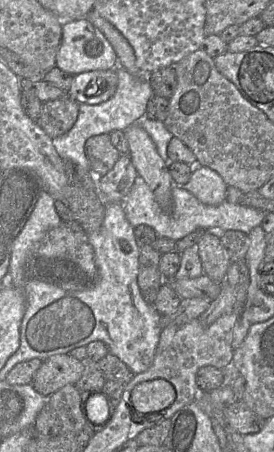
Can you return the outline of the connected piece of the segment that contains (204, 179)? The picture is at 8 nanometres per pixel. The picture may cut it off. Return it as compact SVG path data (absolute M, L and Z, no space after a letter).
M198 166L192 168L185 188L205 205L218 205L226 201L227 186L215 171Z

